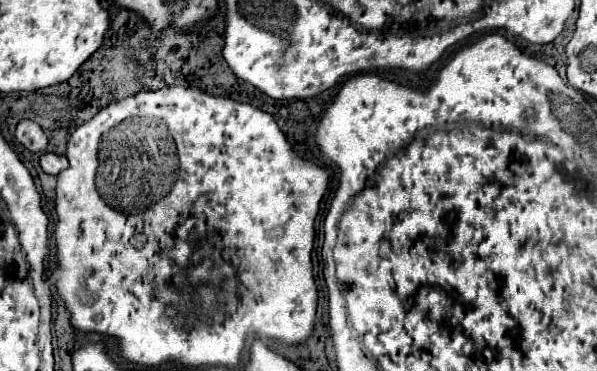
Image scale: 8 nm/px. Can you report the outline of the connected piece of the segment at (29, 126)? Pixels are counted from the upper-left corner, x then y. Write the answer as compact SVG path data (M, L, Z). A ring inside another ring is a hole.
M22 119L16 125L16 139L32 153L44 153L48 147L48 137L42 127L30 119Z

